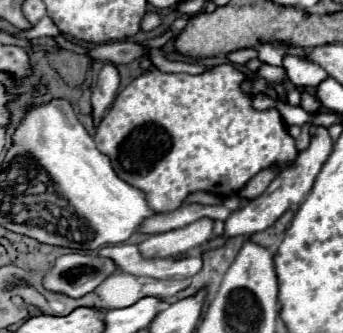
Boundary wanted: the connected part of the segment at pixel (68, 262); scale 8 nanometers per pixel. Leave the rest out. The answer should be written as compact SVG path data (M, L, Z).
M62 255L56 259L50 275L46 275L44 287L70 297L82 297L98 287L114 271L114 261L100 255Z

